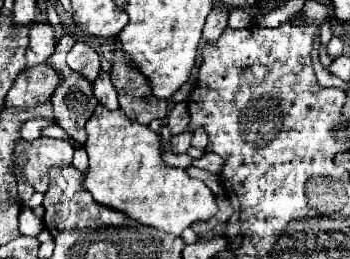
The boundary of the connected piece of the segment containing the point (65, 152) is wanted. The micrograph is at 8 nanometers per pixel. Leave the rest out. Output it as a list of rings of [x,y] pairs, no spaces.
[[[40,137],[34,143],[26,143],[26,141],[18,141],[16,143],[16,153],[26,151],[28,155],[28,163],[20,169],[22,175],[26,177],[28,183],[34,185],[36,191],[46,193],[50,179],[48,179],[48,171],[50,167],[68,167],[72,165],[72,155],[74,149],[70,143],[66,143],[64,139],[46,139]]]

